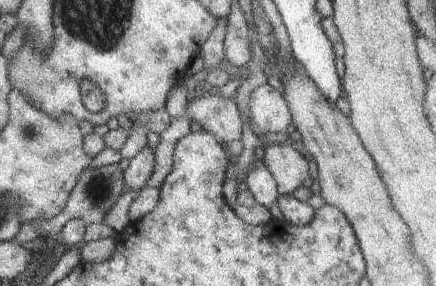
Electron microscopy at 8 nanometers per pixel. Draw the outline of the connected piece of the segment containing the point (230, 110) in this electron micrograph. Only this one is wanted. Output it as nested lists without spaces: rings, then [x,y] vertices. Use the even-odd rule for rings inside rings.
[[[215,92],[196,94],[187,103],[184,113],[222,141],[223,145],[242,137],[241,112],[231,98],[226,99]]]

